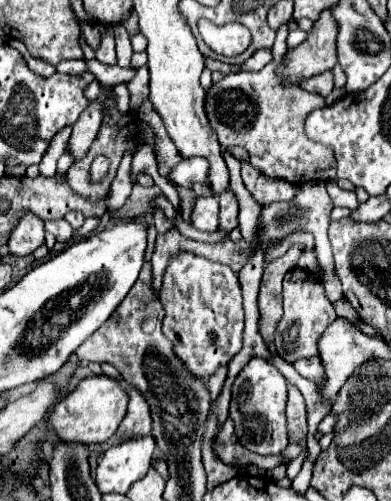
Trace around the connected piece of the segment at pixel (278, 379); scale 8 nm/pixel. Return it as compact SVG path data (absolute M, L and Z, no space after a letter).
M252 358L236 384L232 386L230 418L236 428L236 438L244 448L254 454L280 454L288 446L288 428L286 428L286 378L264 358Z

